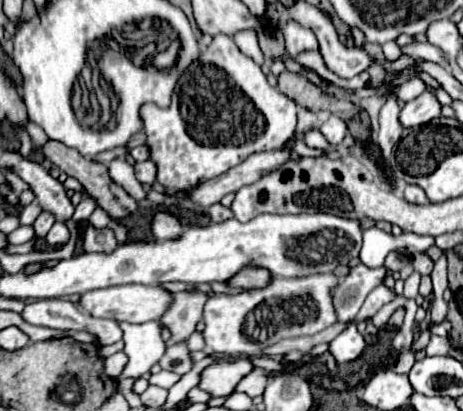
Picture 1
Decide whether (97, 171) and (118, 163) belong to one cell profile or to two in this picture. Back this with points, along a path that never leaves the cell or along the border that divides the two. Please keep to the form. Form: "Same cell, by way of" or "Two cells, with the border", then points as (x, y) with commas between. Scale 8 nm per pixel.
Two cells, with the border (108, 165), (108, 173), (113, 182), (122, 186), (138, 205)

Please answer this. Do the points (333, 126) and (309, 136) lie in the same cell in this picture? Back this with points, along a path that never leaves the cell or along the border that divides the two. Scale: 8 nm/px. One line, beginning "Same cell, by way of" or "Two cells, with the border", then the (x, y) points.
Two cells, with the border (318, 128), (319, 132), (327, 139), (327, 142), (330, 142), (332, 145), (340, 145)

